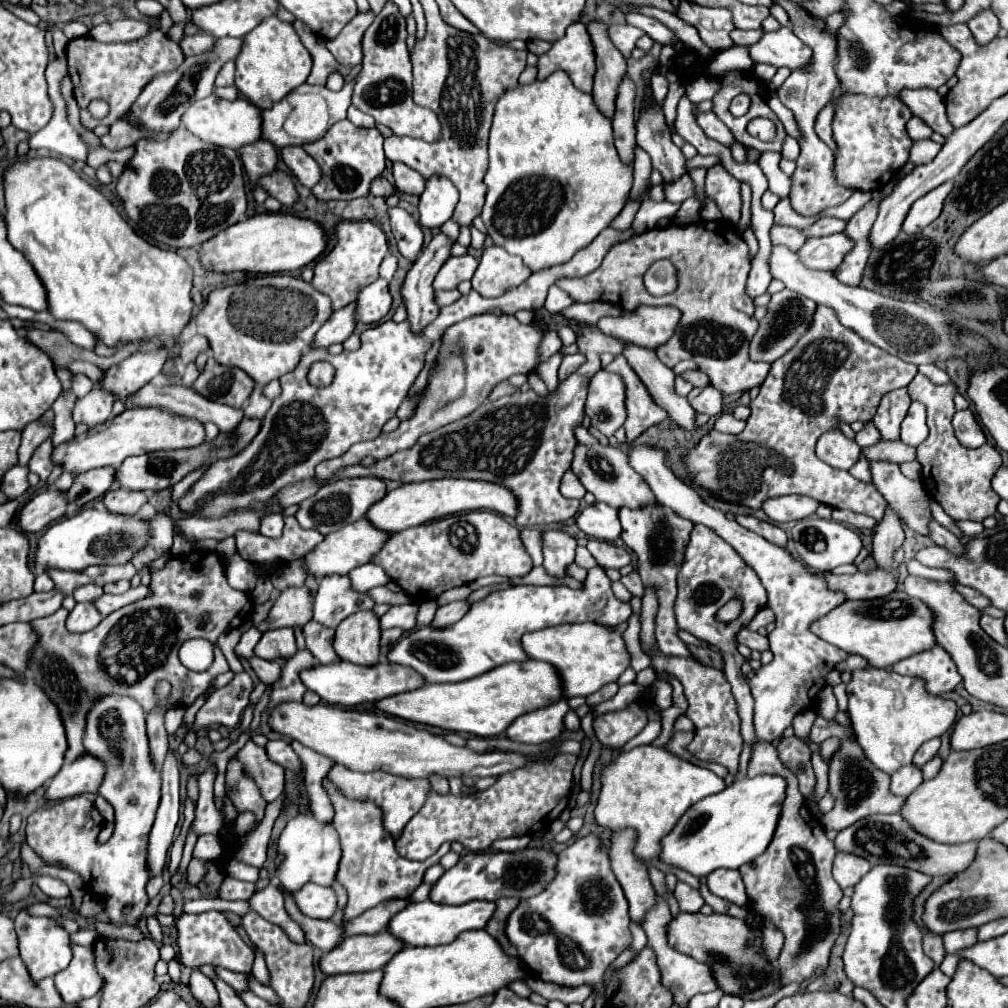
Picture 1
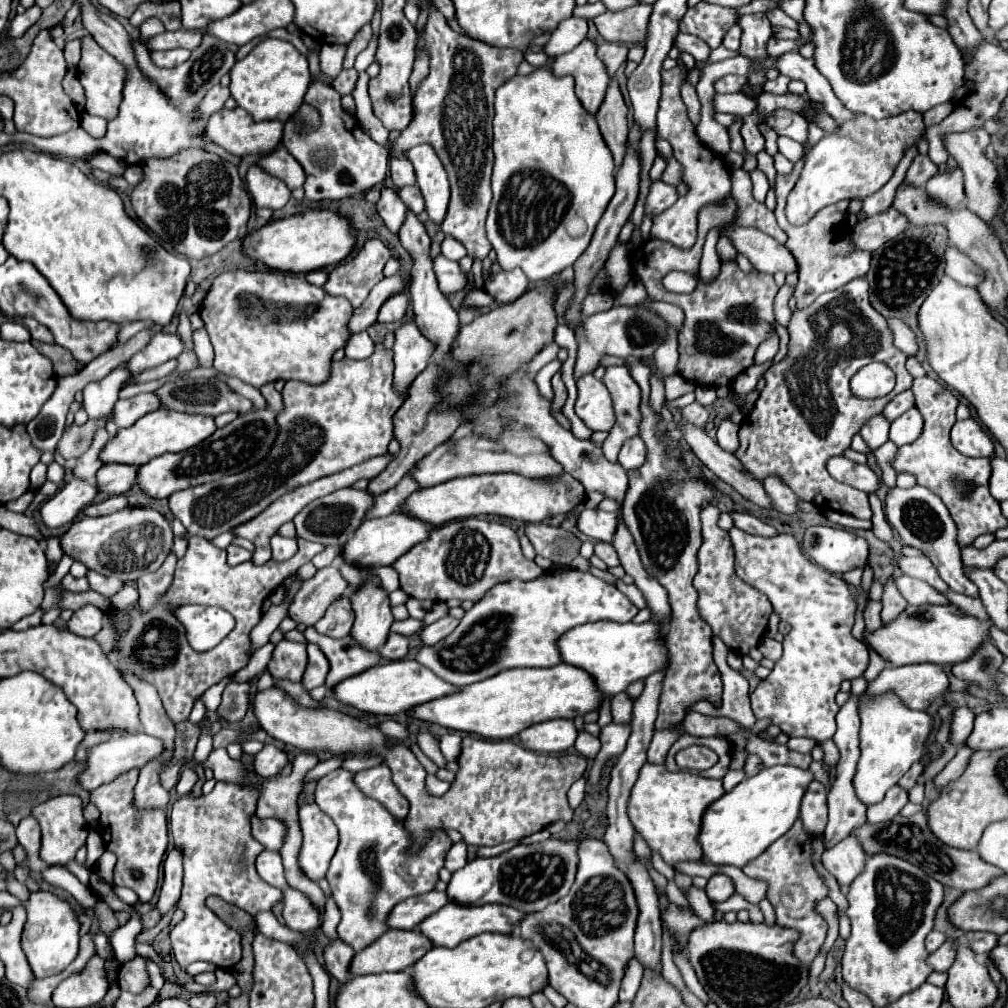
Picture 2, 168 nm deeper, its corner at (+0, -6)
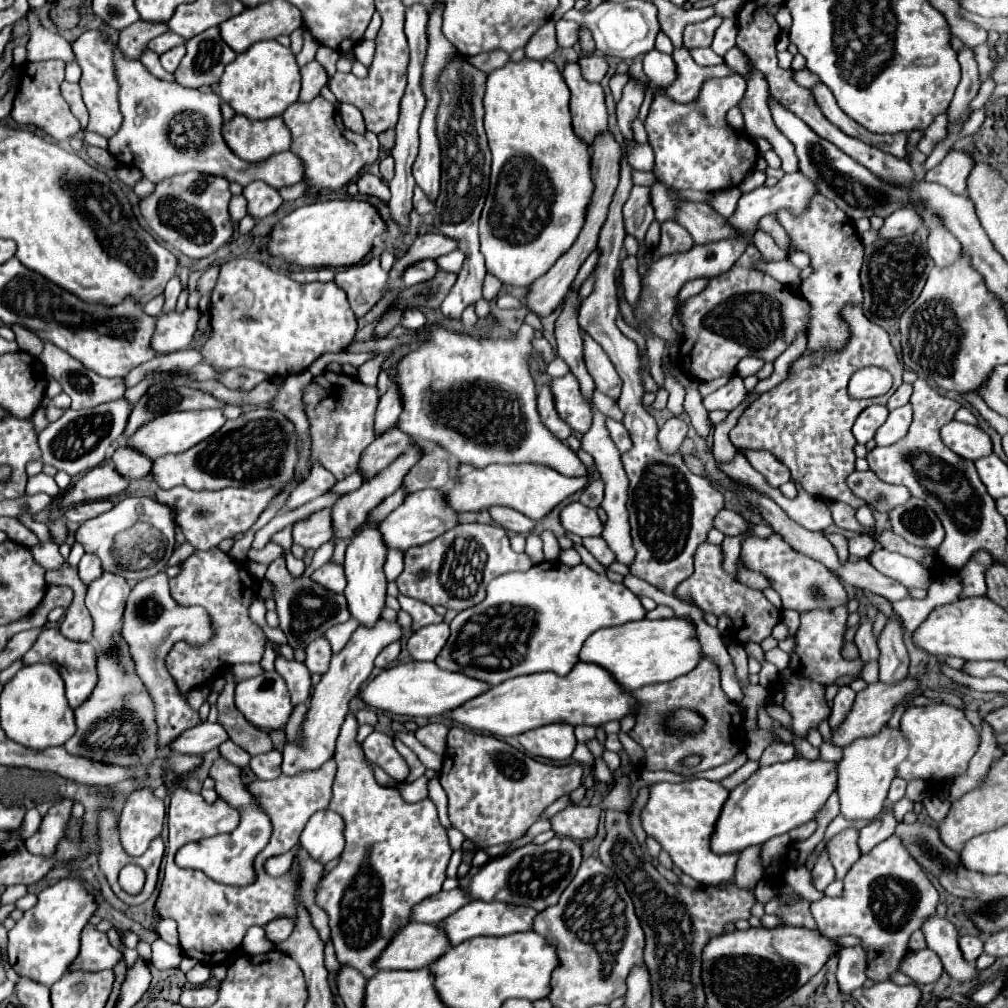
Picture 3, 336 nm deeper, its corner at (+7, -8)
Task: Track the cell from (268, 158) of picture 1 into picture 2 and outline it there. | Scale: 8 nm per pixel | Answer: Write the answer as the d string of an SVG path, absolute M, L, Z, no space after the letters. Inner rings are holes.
M252 165L246 173L246 187L252 195L252 201L256 207L270 207L280 209L290 199L290 189L286 183L270 173L266 173L262 167Z

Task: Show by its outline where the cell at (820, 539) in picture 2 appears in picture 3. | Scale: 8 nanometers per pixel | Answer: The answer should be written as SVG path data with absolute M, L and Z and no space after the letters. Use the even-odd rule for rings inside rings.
M857 535L853 539L849 539L849 553L855 557L869 557L871 551L875 549L877 541L871 535Z

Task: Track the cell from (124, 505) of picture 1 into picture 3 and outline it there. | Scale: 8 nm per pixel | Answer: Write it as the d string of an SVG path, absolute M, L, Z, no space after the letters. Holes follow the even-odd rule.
M103 499L103 501L91 501L91 503L79 503L79 505L73 505L65 511L65 519L69 521L77 521L77 523L83 523L91 517L97 517L105 511L109 511L113 507L113 501L109 499Z

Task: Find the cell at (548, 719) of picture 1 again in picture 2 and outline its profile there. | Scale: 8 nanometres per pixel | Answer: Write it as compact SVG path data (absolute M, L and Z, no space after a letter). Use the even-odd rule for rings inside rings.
M570 719L542 721L520 731L520 743L536 753L564 753L576 741L576 727Z

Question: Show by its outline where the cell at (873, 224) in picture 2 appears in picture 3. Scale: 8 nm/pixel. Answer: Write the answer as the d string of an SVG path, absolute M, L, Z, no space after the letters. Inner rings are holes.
M897 209L891 217L885 219L881 227L881 237L891 239L891 237L901 237L901 235L911 235L923 225L923 217L917 209Z

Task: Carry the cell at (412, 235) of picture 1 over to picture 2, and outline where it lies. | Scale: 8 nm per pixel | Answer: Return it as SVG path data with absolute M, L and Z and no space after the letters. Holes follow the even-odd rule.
M382 189L382 197L376 203L378 215L382 217L384 225L392 231L392 233L400 233L400 227L406 221L406 205L398 199L394 189Z

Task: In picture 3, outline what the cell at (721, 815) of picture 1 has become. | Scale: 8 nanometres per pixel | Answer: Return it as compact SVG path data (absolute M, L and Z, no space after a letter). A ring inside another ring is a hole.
M793 757L785 763L773 763L769 767L759 767L745 783L737 785L727 803L723 805L721 819L713 833L711 849L719 855L731 851L743 851L751 845L769 841L771 837L783 835L807 821L811 821L817 811L825 805L829 795L837 789L837 763L823 759L803 759Z

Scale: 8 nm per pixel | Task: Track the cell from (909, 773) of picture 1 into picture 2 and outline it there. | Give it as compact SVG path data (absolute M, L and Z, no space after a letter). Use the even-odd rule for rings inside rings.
M894 785L880 803L868 807L868 821L870 821L870 823L890 821L894 815L898 815L898 811L900 811L906 803L908 803L908 793L906 793L900 785Z

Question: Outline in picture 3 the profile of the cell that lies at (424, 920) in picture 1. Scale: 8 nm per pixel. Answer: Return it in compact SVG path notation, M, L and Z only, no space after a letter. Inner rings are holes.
M471 901L467 903L463 909L459 909L459 913L453 913L451 917L447 917L447 921L441 921L439 927L447 933L451 945L459 945L467 939L479 937L479 935L491 935L491 937L503 937L503 935L511 935L511 933L519 933L519 931L529 931L533 929L533 919L537 917L539 911L525 907L525 905L511 905L511 903L501 903L501 901Z

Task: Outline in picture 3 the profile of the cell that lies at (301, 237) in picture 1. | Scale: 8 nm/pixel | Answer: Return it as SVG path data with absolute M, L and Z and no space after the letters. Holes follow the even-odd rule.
M333 199L333 201L319 201L313 205L305 205L283 217L275 229L271 231L269 253L283 257L287 263L295 267L351 267L357 265L371 249L373 239L387 231L385 221L381 219L377 207L367 201L359 199Z

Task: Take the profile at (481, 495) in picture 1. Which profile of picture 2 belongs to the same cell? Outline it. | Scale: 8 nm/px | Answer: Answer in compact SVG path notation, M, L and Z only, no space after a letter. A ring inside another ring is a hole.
M498 473L498 475L470 475L470 477L458 477L450 479L446 483L418 489L414 491L402 505L400 511L430 523L434 527L440 527L442 523L454 521L454 519L466 519L476 515L500 515L524 523L544 521L550 515L560 515L570 511L574 505L584 501L584 487L578 483L572 475L562 475L558 479L538 481L538 479L522 479L522 475L510 475L510 473Z

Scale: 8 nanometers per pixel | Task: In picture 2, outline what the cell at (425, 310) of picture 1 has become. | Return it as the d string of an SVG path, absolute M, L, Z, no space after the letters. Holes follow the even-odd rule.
M414 317L402 321L402 325L396 331L396 341L394 341L394 365L396 365L394 381L396 381L398 391L406 395L416 375L422 373L424 367L430 363L434 351L436 351L436 343L430 341L418 329Z

